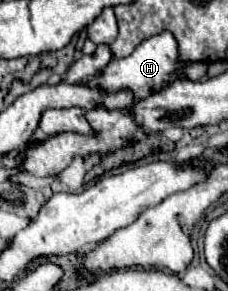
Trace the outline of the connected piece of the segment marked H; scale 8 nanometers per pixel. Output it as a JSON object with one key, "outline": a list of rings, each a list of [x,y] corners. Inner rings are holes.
{"outline":[[[164,30],[148,40],[144,40],[142,44],[136,46],[136,50],[126,56],[126,58],[112,58],[108,62],[108,66],[104,68],[104,72],[92,76],[90,80],[84,80],[82,84],[88,88],[96,88],[102,90],[106,94],[116,94],[120,90],[130,90],[134,96],[134,102],[140,102],[144,98],[148,98],[152,92],[164,90],[166,86],[170,86],[170,82],[178,80],[178,72],[182,72],[184,68],[192,66],[194,62],[184,62],[180,58],[180,50],[178,50],[178,42],[174,38],[172,32]]]}

